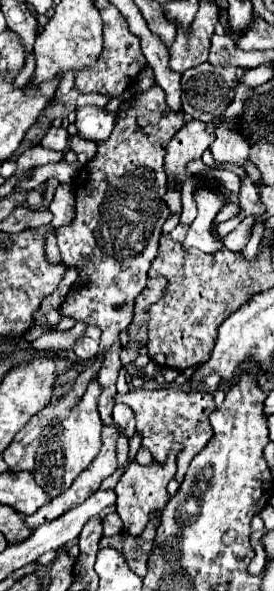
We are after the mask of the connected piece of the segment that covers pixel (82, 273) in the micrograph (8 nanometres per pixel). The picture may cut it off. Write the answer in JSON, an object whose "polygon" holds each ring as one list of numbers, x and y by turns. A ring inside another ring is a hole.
{"polygon":[[153,85,145,93,135,93,133,95,133,105,131,107,121,107,117,111,117,121,113,133,97,143,97,153,93,155,91,161,87,161,79,175,73,179,71,187,75,193,75,217,69,225,59,227,55,231,57,235,57,247,61,251,61,259,65,261,67,269,75,267,79,271,77,281,65,295,63,303,59,305,59,311,63,317,73,317,75,321,83,321,89,325,97,325,101,329,101,347,99,353,103,355,103,365,99,369,97,381,103,387,103,393,99,395,99,415,103,425,119,427,113,417,111,409,115,405,113,397,117,393,115,383,117,375,121,371,121,343,119,343,119,333,127,329,127,325,133,319,133,305,135,297,145,289,147,283,147,271,151,261,157,257,157,247,159,247,159,237,161,237,161,227,165,219,169,217,169,209,163,201,163,195,167,191,167,173,165,173,165,147,173,139,173,135,185,125,185,115,181,111,173,111,165,103,165,93,159,85]]}

